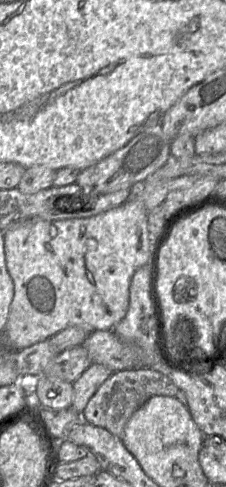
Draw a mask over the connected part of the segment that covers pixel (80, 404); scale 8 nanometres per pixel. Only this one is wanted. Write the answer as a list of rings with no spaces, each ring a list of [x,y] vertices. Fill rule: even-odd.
[[[92,363],[72,383],[74,394],[71,407],[78,413],[82,413],[90,398],[112,373],[113,371],[109,368],[101,364]]]

